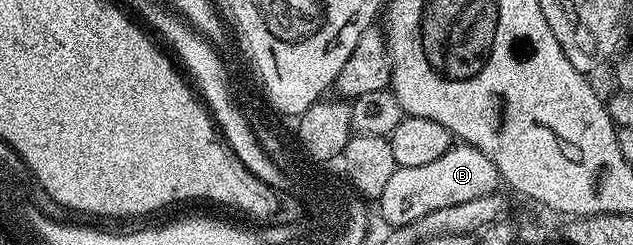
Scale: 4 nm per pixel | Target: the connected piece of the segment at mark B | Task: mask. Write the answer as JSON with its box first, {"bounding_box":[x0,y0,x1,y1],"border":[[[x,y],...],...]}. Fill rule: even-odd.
{"bounding_box":[377,142,500,226],"border":[[[462,142],[456,145],[456,148],[451,148],[448,152],[446,149],[433,162],[425,162],[425,166],[396,167],[393,178],[389,178],[377,201],[377,207],[387,226],[412,224],[425,218],[425,214],[433,214],[433,210],[488,196],[500,187],[497,166],[493,166],[493,162],[489,162],[481,150]]]}

